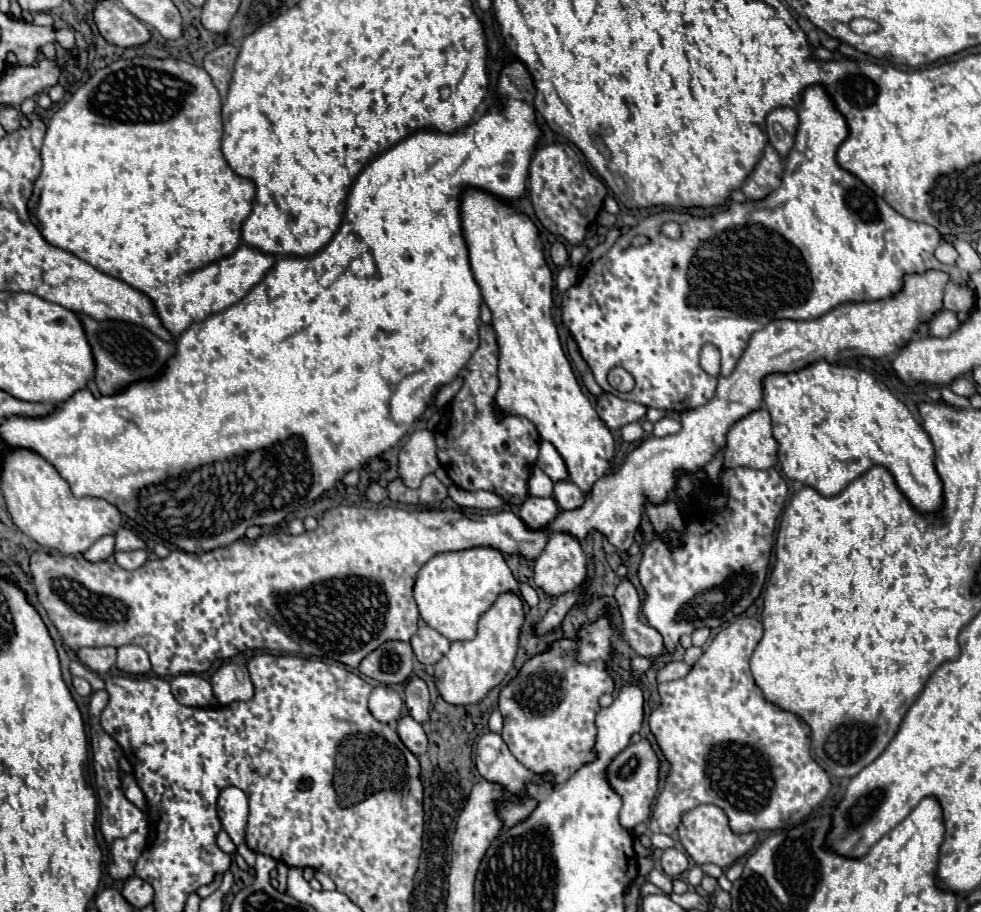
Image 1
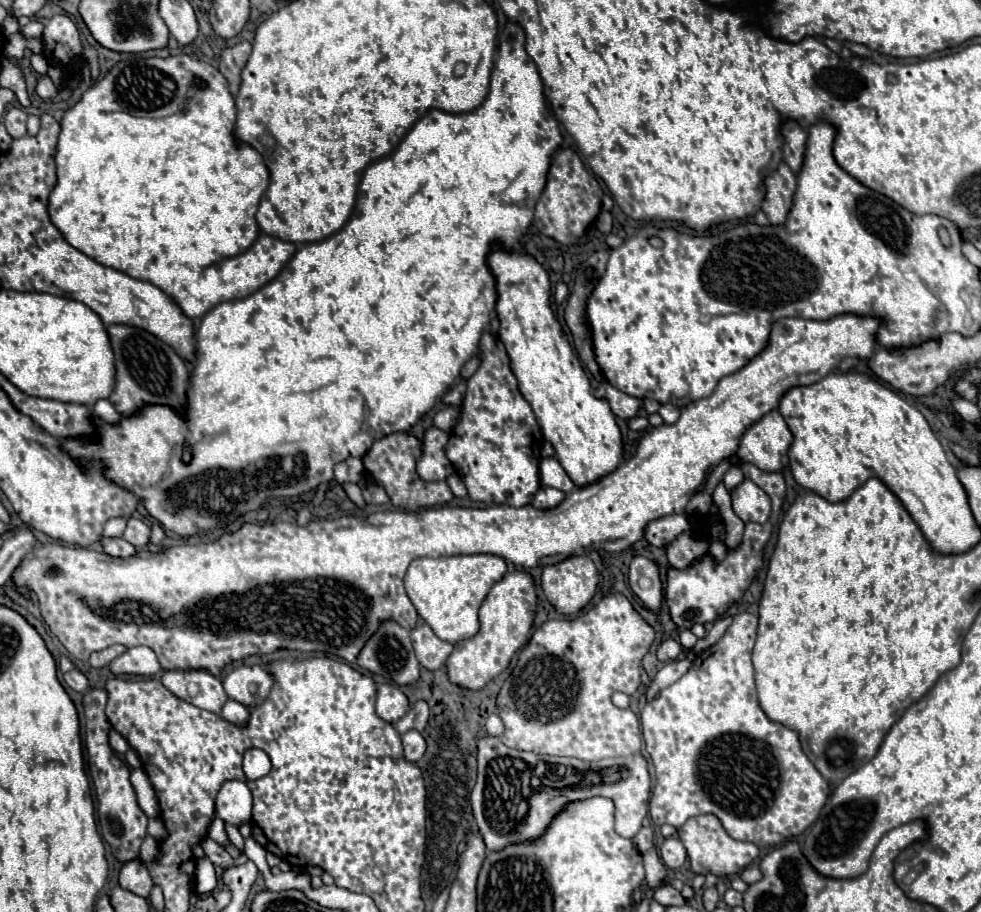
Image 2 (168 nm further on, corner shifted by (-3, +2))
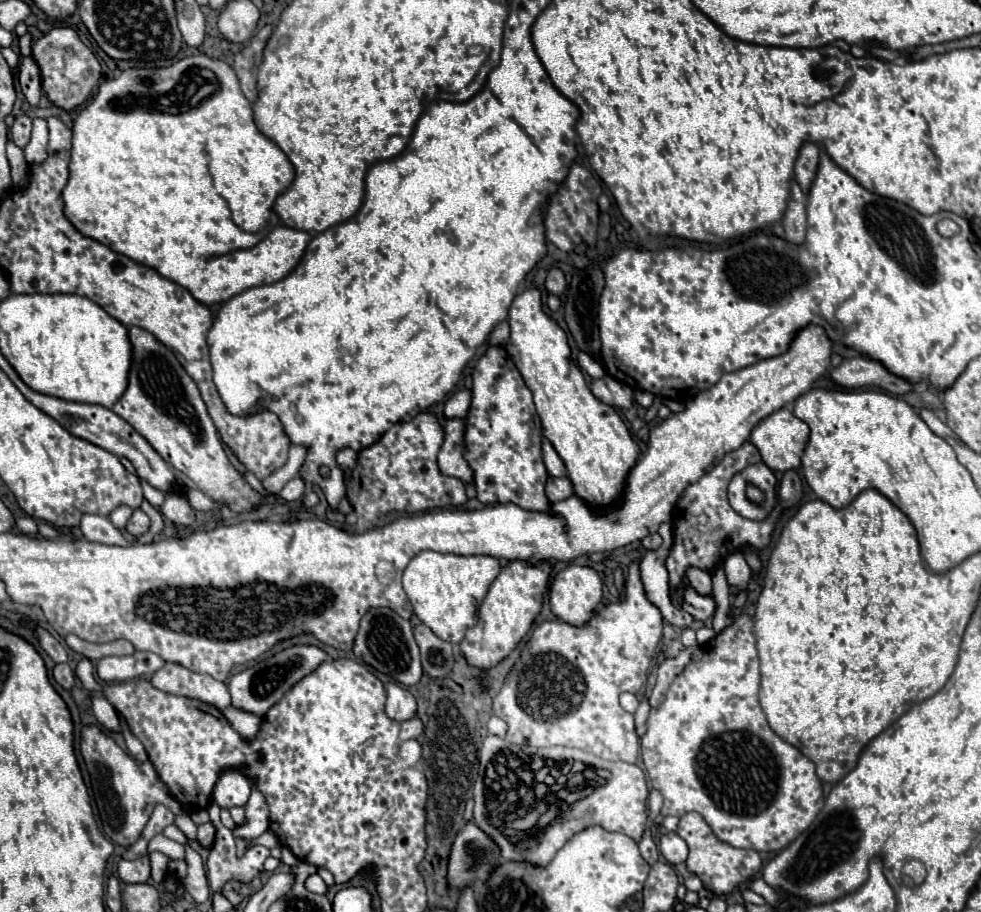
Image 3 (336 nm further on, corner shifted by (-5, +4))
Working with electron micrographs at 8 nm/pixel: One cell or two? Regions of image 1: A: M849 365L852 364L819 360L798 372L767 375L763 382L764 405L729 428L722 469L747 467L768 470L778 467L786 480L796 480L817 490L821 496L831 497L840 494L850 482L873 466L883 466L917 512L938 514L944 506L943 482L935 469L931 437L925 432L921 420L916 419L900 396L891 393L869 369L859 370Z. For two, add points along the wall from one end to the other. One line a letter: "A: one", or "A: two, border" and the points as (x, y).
A: two, border (765, 405), (771, 420), (772, 436), (777, 443), (777, 466)

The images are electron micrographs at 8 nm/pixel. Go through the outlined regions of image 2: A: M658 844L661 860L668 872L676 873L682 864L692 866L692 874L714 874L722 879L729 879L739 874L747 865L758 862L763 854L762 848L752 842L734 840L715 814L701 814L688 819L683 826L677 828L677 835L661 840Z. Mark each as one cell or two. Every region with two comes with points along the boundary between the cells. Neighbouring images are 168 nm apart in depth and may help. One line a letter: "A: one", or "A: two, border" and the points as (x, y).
A: two, border (677, 835), (685, 848), (687, 864)

